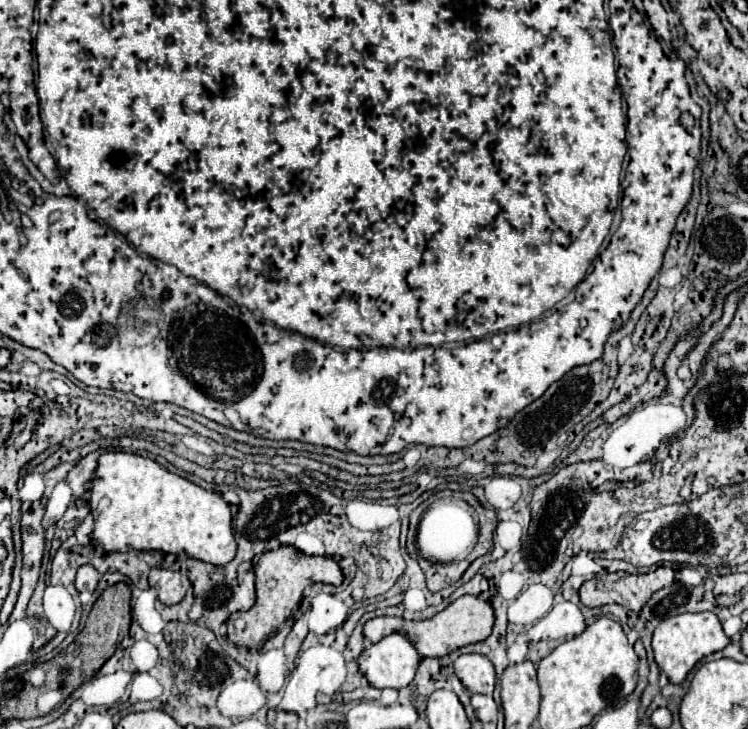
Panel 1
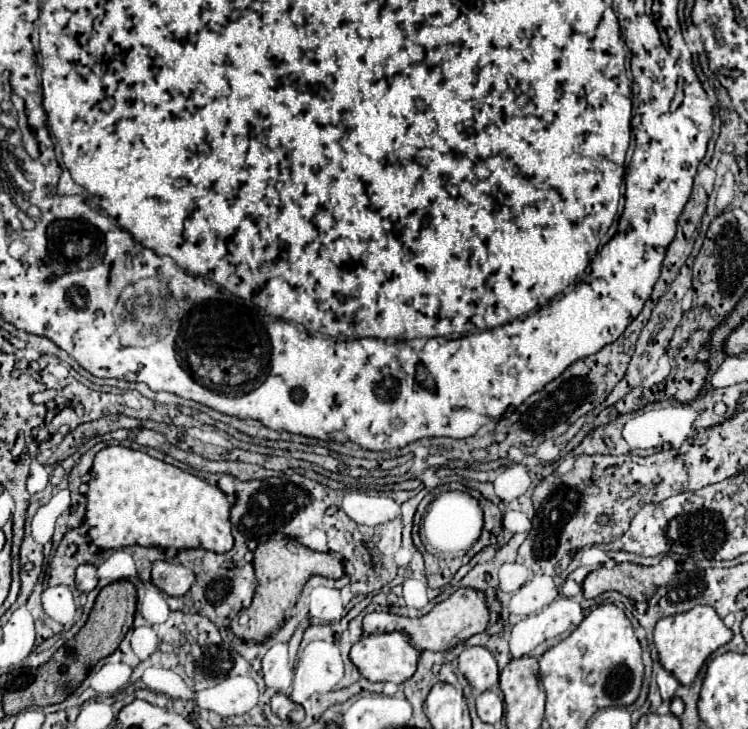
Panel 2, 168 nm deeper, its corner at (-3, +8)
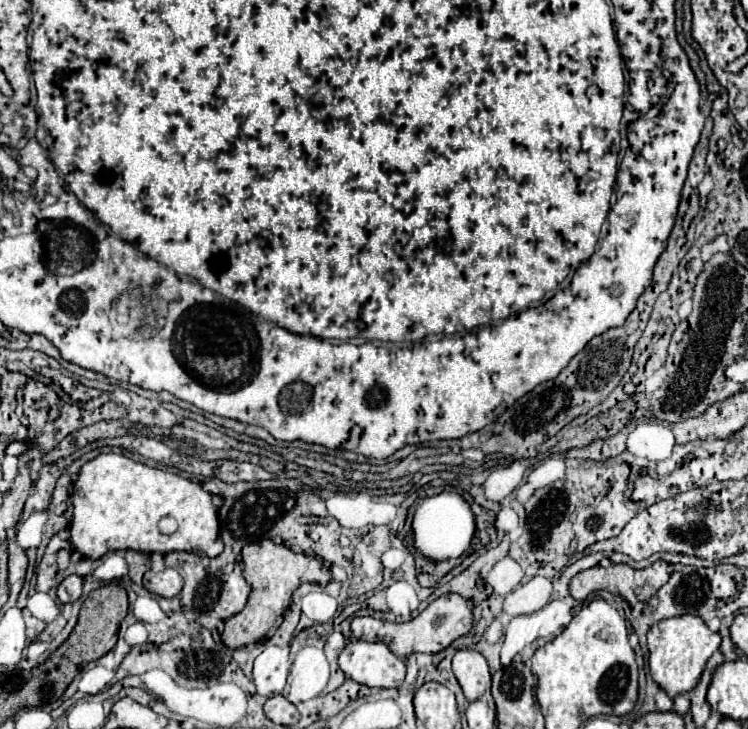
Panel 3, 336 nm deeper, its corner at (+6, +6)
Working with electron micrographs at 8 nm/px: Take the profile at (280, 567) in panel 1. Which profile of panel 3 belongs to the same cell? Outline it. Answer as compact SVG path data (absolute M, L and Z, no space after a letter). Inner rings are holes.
M271 540L247 544L241 550L241 556L243 556L243 576L251 584L253 590L251 590L247 606L225 622L221 640L231 650L237 650L247 644L263 640L277 626L283 612L289 608L291 594L299 588L299 584L311 582L311 584L327 586L331 582L331 572L329 572L329 568L323 566L323 562L319 558L295 554L289 548L285 548L283 544L275 544Z

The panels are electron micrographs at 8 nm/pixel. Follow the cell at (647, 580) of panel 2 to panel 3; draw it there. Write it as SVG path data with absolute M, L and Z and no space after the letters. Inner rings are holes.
M663 560L655 562L653 566L649 566L645 570L635 570L635 568L627 566L627 564L611 564L607 568L593 566L589 570L579 572L577 576L573 576L573 580L569 584L569 590L571 590L571 596L575 600L579 600L579 602L583 602L595 590L609 590L611 594L623 596L631 604L631 608L635 608L639 604L645 604L667 580L669 580L669 564L663 562Z

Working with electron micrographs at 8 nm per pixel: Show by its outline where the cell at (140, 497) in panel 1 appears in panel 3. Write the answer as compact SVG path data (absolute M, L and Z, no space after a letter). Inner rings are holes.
M99 454L81 468L71 498L73 528L69 524L69 536L73 536L71 542L75 550L87 558L97 560L113 550L137 550L143 554L183 550L207 558L223 552L217 508L211 502L211 494L197 482L167 470L149 468L121 454ZM163 516L179 520L179 530L175 534L163 536L157 530L157 522Z

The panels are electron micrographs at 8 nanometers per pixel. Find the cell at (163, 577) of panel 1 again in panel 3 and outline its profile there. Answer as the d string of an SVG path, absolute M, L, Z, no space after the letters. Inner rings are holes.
M165 568L161 572L145 572L143 576L143 586L157 594L157 596L163 596L163 598L173 598L181 592L183 588L183 578L181 574L175 570L175 568Z

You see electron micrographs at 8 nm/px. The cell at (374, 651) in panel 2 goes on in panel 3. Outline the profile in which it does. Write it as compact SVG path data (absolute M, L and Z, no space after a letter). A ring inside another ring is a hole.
M353 638L339 654L339 668L347 678L375 688L397 688L405 678L405 660L395 656L385 642Z

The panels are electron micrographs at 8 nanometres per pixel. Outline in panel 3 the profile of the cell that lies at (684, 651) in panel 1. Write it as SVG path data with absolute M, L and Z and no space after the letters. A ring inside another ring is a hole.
M683 614L655 624L647 634L647 642L649 642L649 672L657 682L657 686L663 688L671 698L675 698L697 686L707 660L721 644L721 636L717 632L711 632L701 618L693 614Z

